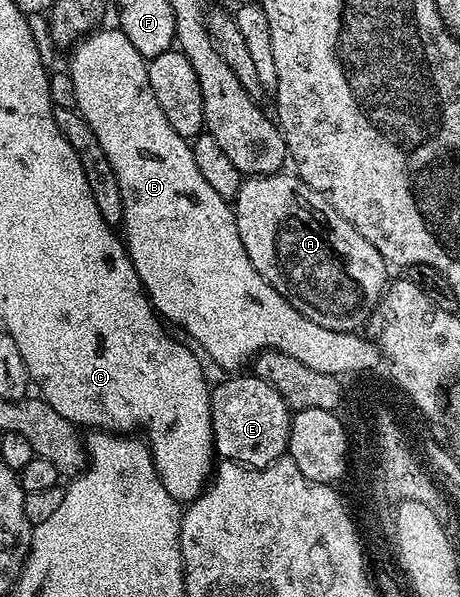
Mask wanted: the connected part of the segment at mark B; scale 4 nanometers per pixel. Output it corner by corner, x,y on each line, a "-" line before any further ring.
120,29
103,30
92,30
86,37
78,40
77,46
70,52
72,55
69,70
73,77
73,86
77,92
77,110
89,125
89,129
93,129
93,133
97,133
97,141
101,141
101,149
105,149
105,157
109,157
109,165
113,165
113,173
117,173
117,185
121,185
121,201
123,202
121,235
125,240
129,257
133,261
133,269
137,273
137,277
143,282
144,292
150,299
152,307
168,324
176,323
188,335
188,337
186,336
188,340
196,339
203,346
204,352
202,351
202,354
204,356
207,354
217,366
224,367
227,373
246,368
243,366
246,363
248,366
260,351
289,353
289,357
301,361
301,365
309,365
309,369
317,369
317,373
329,373
336,377
355,375
358,371
373,370
379,363
379,347
377,344
370,343
369,340
361,337
362,334
325,329
325,325
317,325
317,321
309,321
309,317
297,313
297,309
293,309
293,305
289,305
289,301
285,301
285,297
281,297
281,293
277,293
277,289
273,289
273,285
269,285
269,281
265,281
265,277
261,277
257,273
253,261
249,261
249,253
245,253
241,233
237,233
237,221
232,204
228,200
222,199
205,182
205,177
201,177
201,173
197,169
197,161
193,161
191,143
182,139
177,133
177,129
173,129
173,125
169,125
165,113
161,113
161,105
157,105
157,97
153,97
153,85
149,85
148,60
133,47
132,42
125,37
125,33

